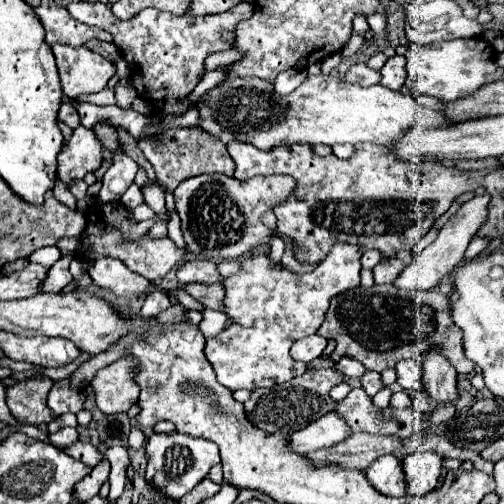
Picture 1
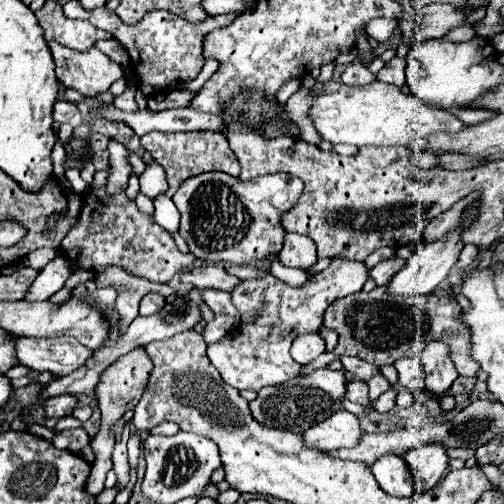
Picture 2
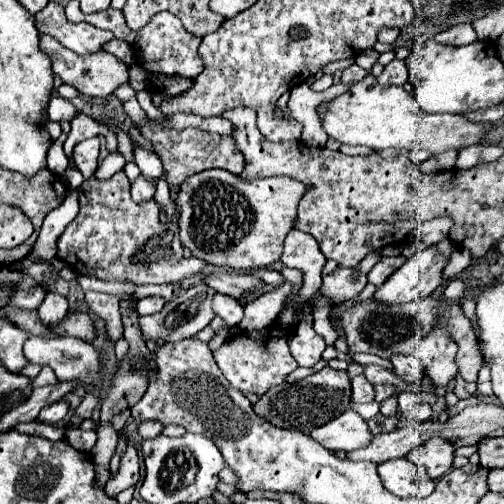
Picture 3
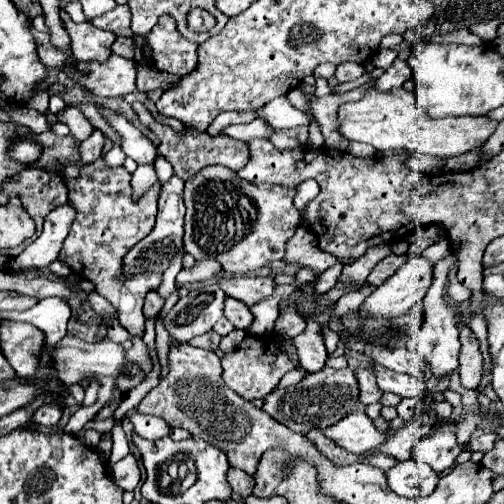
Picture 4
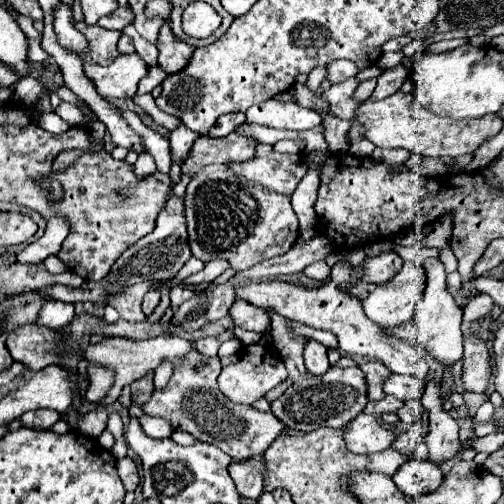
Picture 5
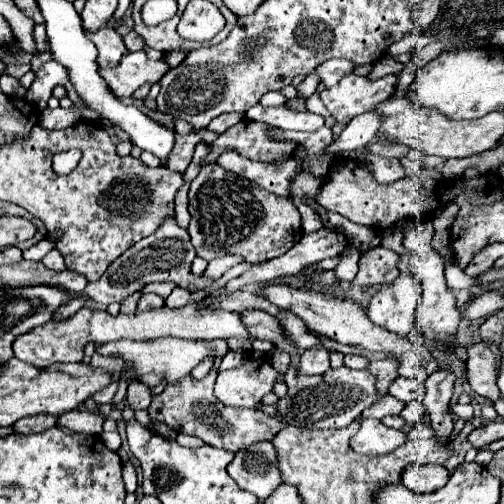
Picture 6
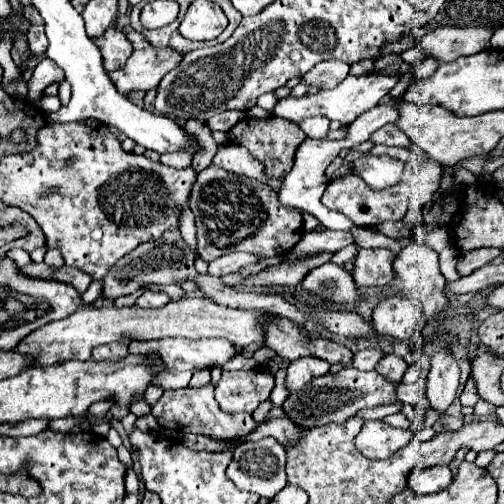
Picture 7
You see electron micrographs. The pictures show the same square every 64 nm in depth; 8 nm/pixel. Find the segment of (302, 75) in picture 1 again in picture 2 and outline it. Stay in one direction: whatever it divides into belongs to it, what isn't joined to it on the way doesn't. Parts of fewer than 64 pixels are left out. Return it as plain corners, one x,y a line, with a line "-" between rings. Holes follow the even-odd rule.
291,78
286,84
282,85
278,92
278,101
281,104
285,104
290,96
297,91
302,85
302,78

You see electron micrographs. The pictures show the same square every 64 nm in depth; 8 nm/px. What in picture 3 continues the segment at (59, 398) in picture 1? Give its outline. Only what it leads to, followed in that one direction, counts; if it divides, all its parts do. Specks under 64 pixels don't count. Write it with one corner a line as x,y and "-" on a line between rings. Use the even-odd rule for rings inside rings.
58,400
56,404
50,404
48,408
44,408
38,416
40,422
46,422
46,424
56,424
60,422
68,412
68,402
66,400

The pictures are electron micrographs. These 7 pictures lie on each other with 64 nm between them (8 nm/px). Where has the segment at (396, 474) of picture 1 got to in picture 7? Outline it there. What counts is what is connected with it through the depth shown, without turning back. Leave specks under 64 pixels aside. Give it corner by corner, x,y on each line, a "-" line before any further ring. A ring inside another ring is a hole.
432,466
414,470
408,478
408,486
416,494
434,494
452,484
452,472
448,466

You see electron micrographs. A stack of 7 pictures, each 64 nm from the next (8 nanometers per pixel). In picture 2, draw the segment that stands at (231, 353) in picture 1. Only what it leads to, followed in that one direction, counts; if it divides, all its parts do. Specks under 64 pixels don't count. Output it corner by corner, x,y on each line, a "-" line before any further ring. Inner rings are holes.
332,260
332,264
314,276
312,282
306,282
302,288
292,288
286,282
266,276
258,280
246,280
232,292
232,302
236,310
264,310
252,324
238,326
228,332
220,342
208,346
208,358
222,374
224,382
238,390
254,390
260,392
266,386
278,386
286,380
298,376
300,364
296,364
290,356
290,344
296,334
316,332
322,324
324,310
336,302
338,298
356,294
368,280
368,268
360,264
352,264
348,260

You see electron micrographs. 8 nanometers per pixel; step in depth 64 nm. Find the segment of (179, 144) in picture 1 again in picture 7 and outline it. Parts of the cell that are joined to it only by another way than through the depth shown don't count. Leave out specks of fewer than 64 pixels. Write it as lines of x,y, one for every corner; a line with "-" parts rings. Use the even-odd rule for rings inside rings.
270,116
270,118
244,118
228,132
228,138
230,142
246,146
266,166
268,178
284,178
292,170
296,148
302,144
306,134
302,132
302,128
298,128
298,124
286,118

